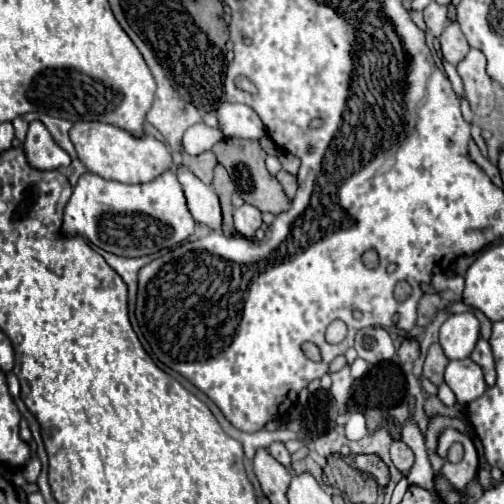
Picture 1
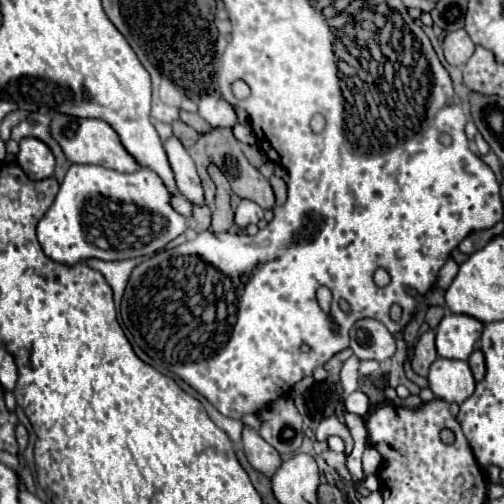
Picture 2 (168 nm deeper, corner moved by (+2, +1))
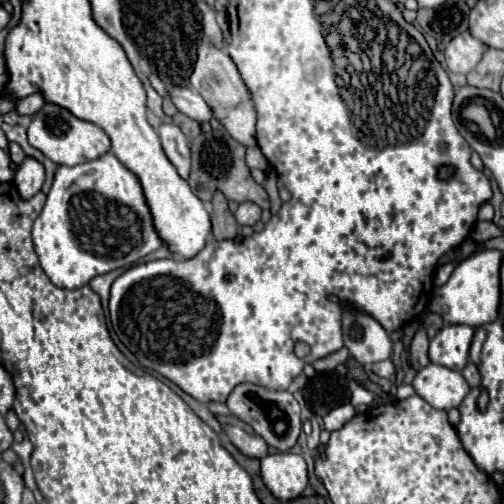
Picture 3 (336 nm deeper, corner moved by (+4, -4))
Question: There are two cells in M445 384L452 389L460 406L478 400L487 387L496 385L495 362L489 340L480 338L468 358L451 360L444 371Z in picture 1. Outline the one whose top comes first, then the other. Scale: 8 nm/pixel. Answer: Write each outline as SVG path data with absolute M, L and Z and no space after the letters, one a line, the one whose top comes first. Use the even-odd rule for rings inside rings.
M480 338L474 351L470 354L469 358L474 360L476 364L479 364L484 370L484 377L486 379L486 385L489 388L492 388L496 385L496 371L495 371L495 362L493 360L492 348L490 347L489 340L484 340Z
M469 357L451 360L445 368L444 380L460 406L468 407L487 390L484 370Z

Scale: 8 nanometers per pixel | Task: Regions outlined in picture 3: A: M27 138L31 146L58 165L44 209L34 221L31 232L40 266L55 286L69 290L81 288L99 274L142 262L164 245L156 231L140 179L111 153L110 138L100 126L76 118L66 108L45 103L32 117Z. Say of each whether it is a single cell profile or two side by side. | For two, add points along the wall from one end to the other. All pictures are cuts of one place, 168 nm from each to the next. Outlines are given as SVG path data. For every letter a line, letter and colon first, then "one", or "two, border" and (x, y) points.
A: two, border (110, 153), (104, 153), (96, 159), (75, 165), (58, 165)

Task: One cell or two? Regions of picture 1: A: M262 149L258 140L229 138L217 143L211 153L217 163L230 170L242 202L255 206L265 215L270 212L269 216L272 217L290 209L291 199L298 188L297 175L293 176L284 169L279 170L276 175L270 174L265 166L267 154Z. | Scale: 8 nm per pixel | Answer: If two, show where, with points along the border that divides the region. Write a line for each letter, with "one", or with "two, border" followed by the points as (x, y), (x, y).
A: two, border (275, 175), (282, 187), (290, 199)

